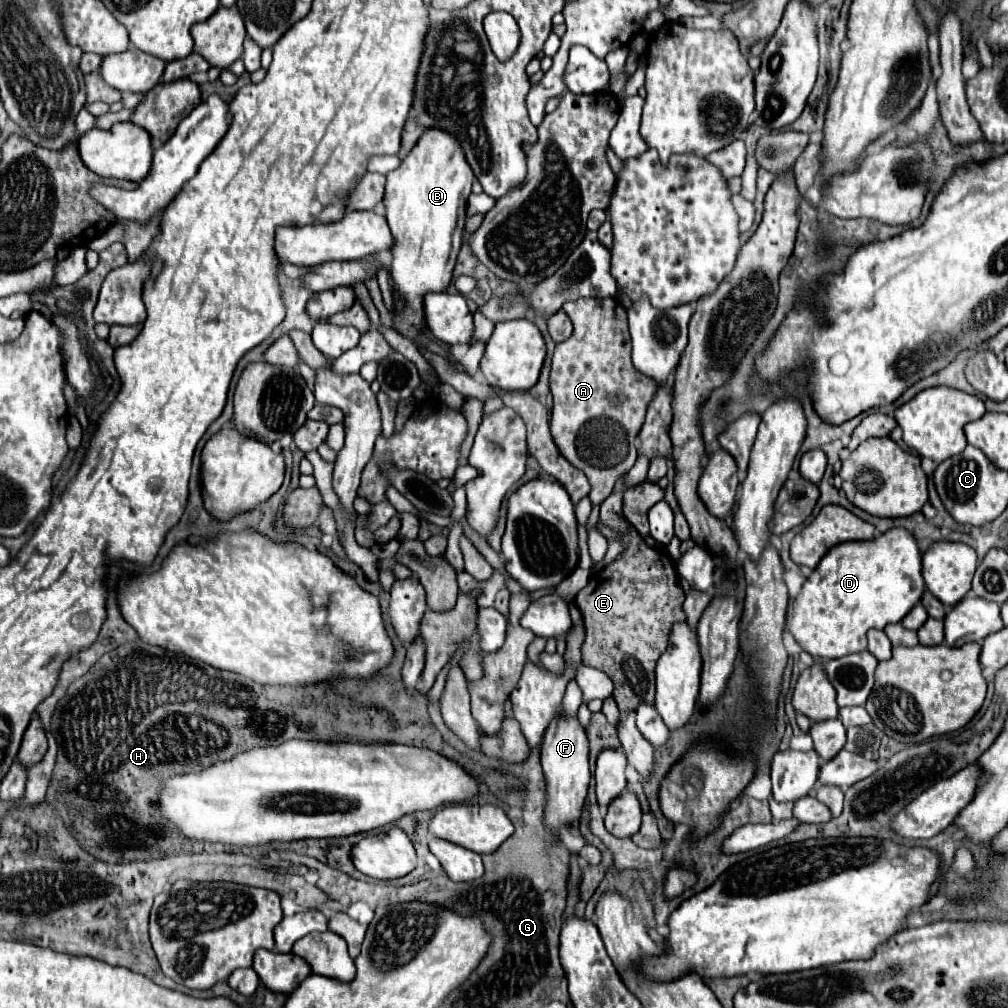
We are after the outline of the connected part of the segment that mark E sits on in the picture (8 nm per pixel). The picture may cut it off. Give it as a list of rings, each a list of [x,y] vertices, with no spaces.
[[[601,528],[601,532],[607,538],[623,540],[627,548],[607,568],[595,572],[589,578],[589,584],[575,598],[575,604],[581,610],[583,622],[585,622],[585,642],[581,644],[581,654],[587,666],[595,666],[605,674],[609,674],[609,678],[615,684],[615,690],[613,690],[615,702],[619,710],[627,714],[637,710],[637,706],[643,702],[645,704],[655,702],[655,664],[659,656],[669,648],[673,624],[685,618],[685,614],[681,614],[681,602],[685,600],[685,594],[677,586],[677,566],[669,558],[667,550],[659,552],[659,548],[645,546],[637,530],[631,530],[625,536],[615,534],[611,528]]]

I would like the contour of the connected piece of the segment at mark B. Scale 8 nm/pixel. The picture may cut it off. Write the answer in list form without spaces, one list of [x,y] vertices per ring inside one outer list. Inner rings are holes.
[[[425,130],[401,166],[387,174],[383,204],[393,234],[391,280],[395,290],[393,330],[403,338],[417,342],[425,332],[423,294],[447,292],[451,272],[461,248],[461,236],[467,220],[467,198],[471,194],[473,170],[465,160],[457,138],[443,130]]]

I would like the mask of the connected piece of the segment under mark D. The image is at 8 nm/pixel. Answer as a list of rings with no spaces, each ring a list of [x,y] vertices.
[[[905,528],[887,530],[873,540],[843,542],[833,546],[805,580],[801,592],[793,600],[793,614],[787,622],[787,630],[813,658],[833,660],[847,654],[857,654],[867,650],[865,634],[869,628],[883,630],[891,622],[901,622],[901,618],[921,600],[923,590],[925,582],[921,576],[921,554],[915,538]]]

